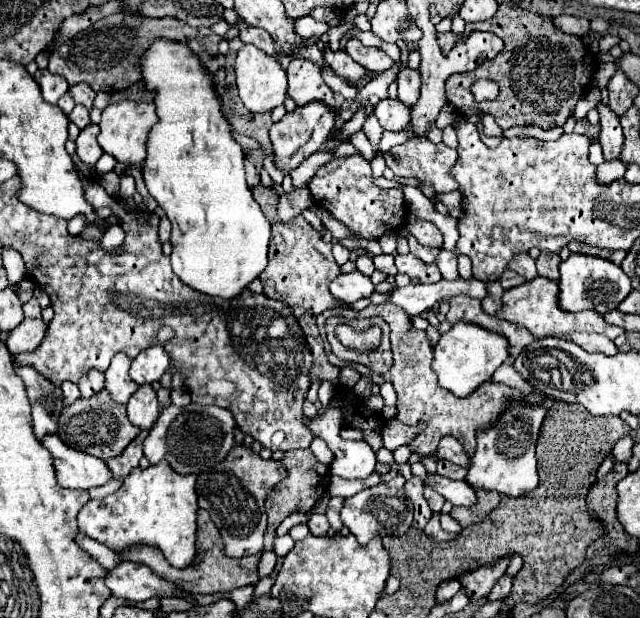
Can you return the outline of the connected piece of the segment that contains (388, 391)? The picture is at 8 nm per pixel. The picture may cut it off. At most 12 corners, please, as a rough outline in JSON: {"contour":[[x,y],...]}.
{"contour":[[389,381],[380,386],[385,406],[395,406],[397,396]]}

